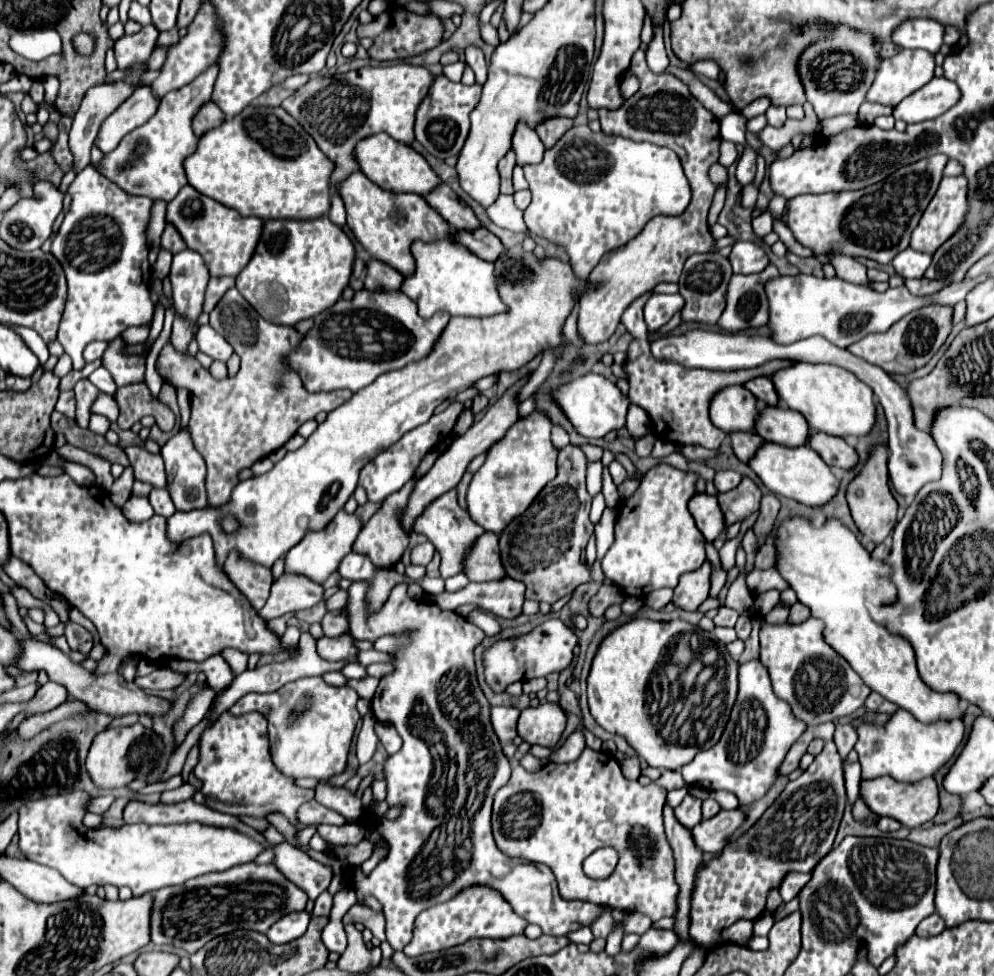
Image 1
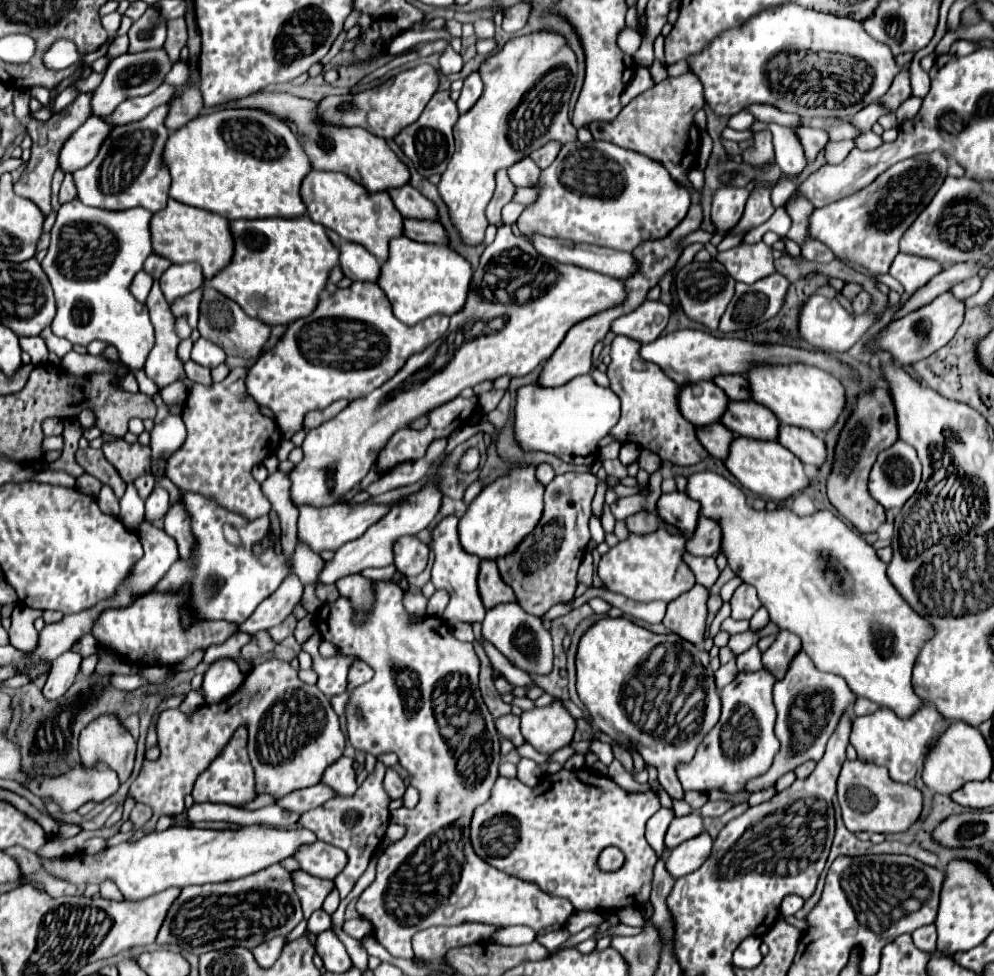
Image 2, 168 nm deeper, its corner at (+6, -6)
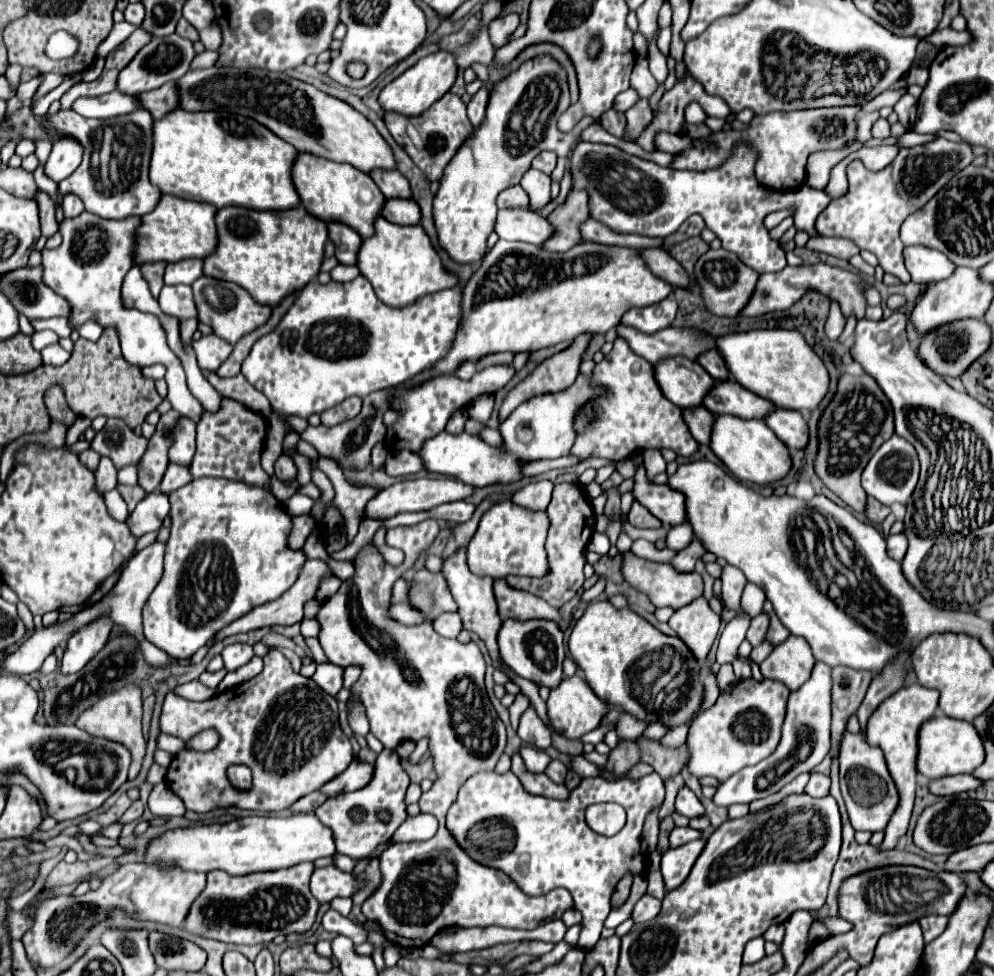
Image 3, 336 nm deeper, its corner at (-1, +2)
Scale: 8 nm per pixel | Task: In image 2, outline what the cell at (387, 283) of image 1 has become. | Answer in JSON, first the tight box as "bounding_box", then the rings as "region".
{"bounding_box":[339,242,381,282],"region":[[[343,242],[339,246],[339,266],[347,278],[353,282],[377,280],[377,270],[381,270],[381,264],[369,254],[361,244],[355,242]]]}

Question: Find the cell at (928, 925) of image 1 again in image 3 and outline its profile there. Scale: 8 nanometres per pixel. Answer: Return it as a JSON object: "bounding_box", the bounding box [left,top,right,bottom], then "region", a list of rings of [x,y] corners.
{"bounding_box":[918,914,948,942],"region":[[[930,914],[930,916],[924,916],[918,920],[920,926],[922,926],[922,932],[924,932],[924,942],[932,942],[934,938],[938,938],[946,924],[948,924],[948,916],[936,916],[936,914]]]}

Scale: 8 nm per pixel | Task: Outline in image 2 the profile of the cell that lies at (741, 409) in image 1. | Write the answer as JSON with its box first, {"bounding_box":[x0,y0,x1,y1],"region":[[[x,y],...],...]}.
{"bounding_box":[677,382,729,426],"region":[[[695,382],[681,386],[677,404],[681,416],[693,426],[707,426],[721,418],[721,410],[725,410],[729,398],[725,398],[725,392],[713,382]]]}

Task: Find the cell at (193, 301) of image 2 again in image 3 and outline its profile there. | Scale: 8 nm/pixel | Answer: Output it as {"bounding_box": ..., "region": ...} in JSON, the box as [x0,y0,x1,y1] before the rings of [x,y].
{"bounding_box":[158,286,196,320],"region":[[[164,286],[158,296],[160,308],[164,314],[176,316],[178,320],[196,318],[196,304],[192,298],[190,286]]]}

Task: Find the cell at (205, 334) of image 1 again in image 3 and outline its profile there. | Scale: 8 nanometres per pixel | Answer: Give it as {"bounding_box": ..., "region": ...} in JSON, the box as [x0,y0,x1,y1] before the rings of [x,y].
{"bounding_box":[192,334,232,370],"region":[[[208,334],[202,336],[200,340],[192,342],[192,348],[196,352],[198,358],[198,366],[204,370],[218,370],[220,364],[230,356],[232,346],[228,342],[224,342],[220,336],[216,334]]]}

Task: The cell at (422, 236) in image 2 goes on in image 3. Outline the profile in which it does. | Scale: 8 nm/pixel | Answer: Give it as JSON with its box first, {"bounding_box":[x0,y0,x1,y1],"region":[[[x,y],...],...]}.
{"bounding_box":[382,200,420,226],"region":[[[388,200],[388,206],[382,210],[382,216],[390,222],[412,226],[420,224],[420,206],[414,200]]]}

